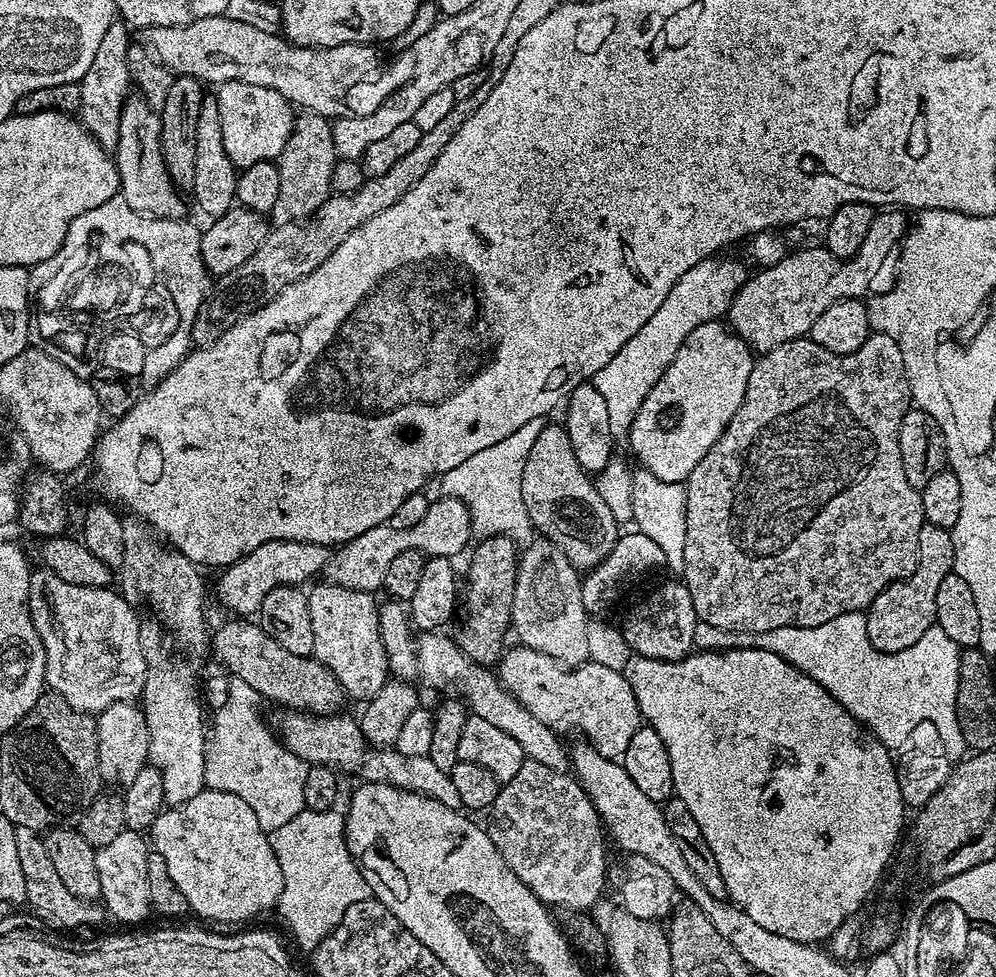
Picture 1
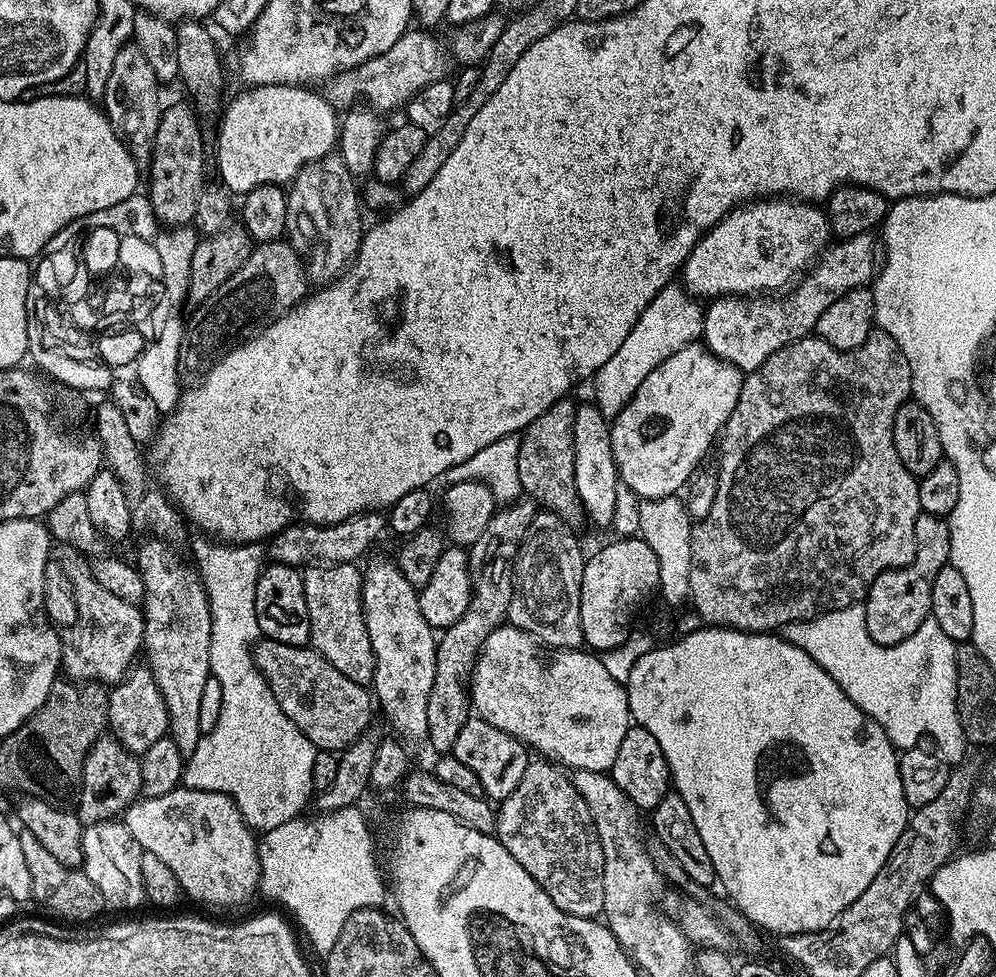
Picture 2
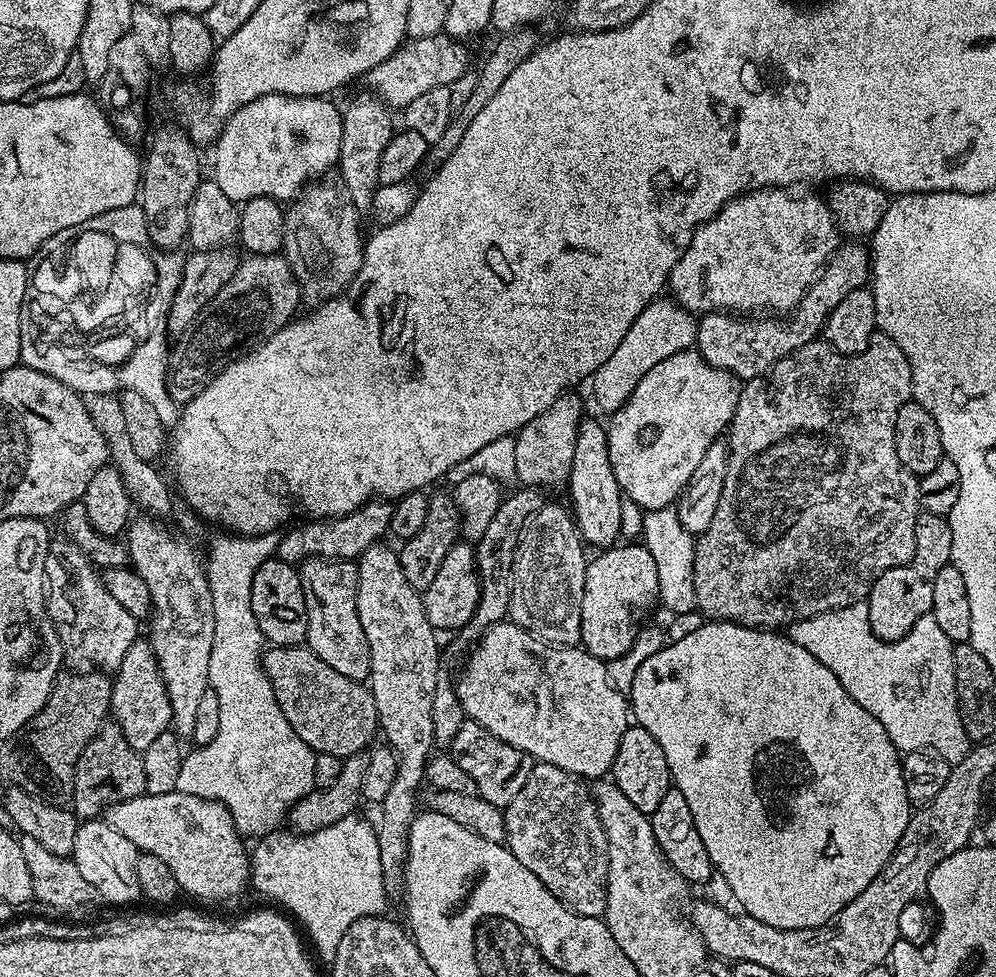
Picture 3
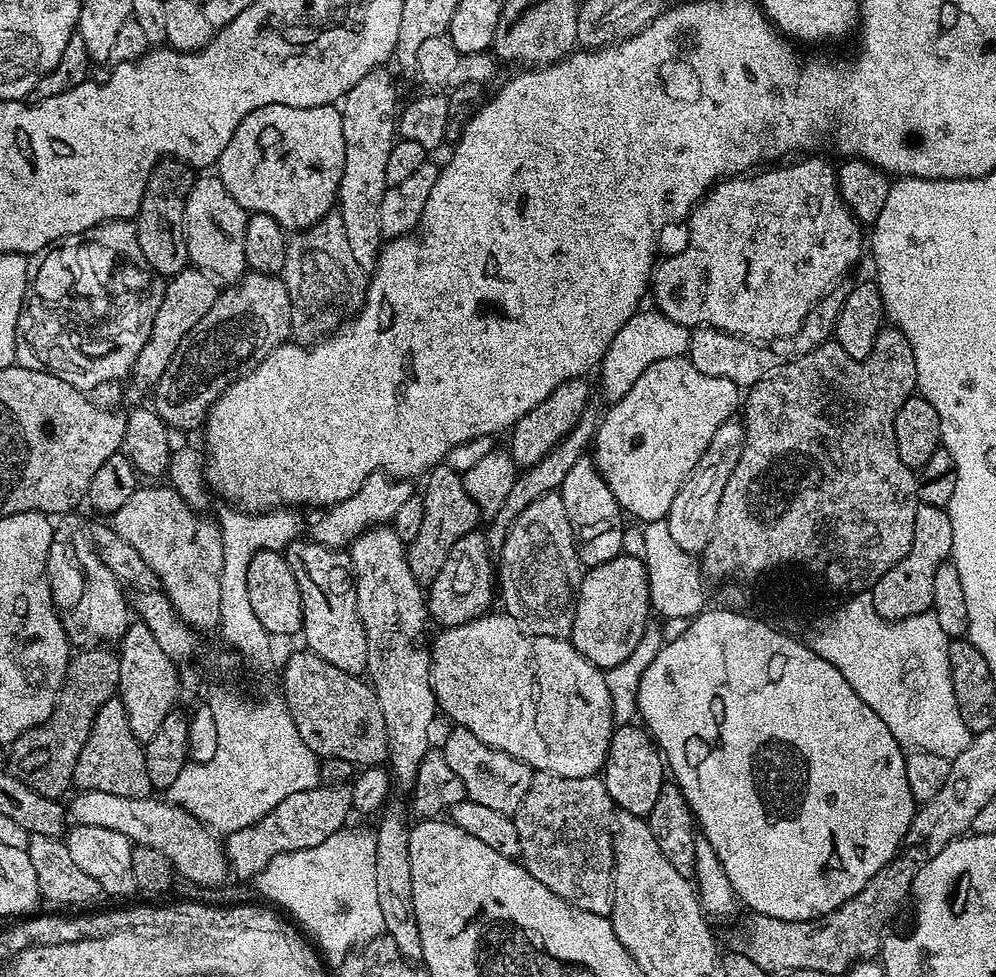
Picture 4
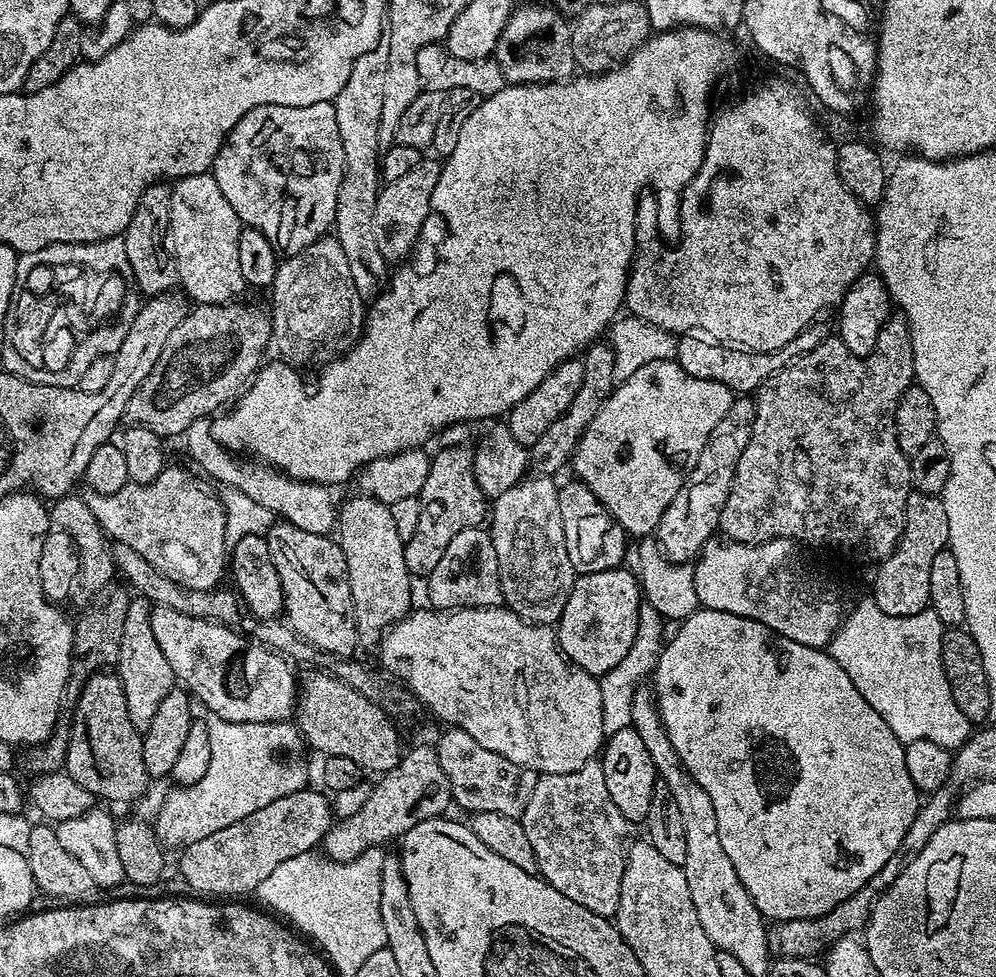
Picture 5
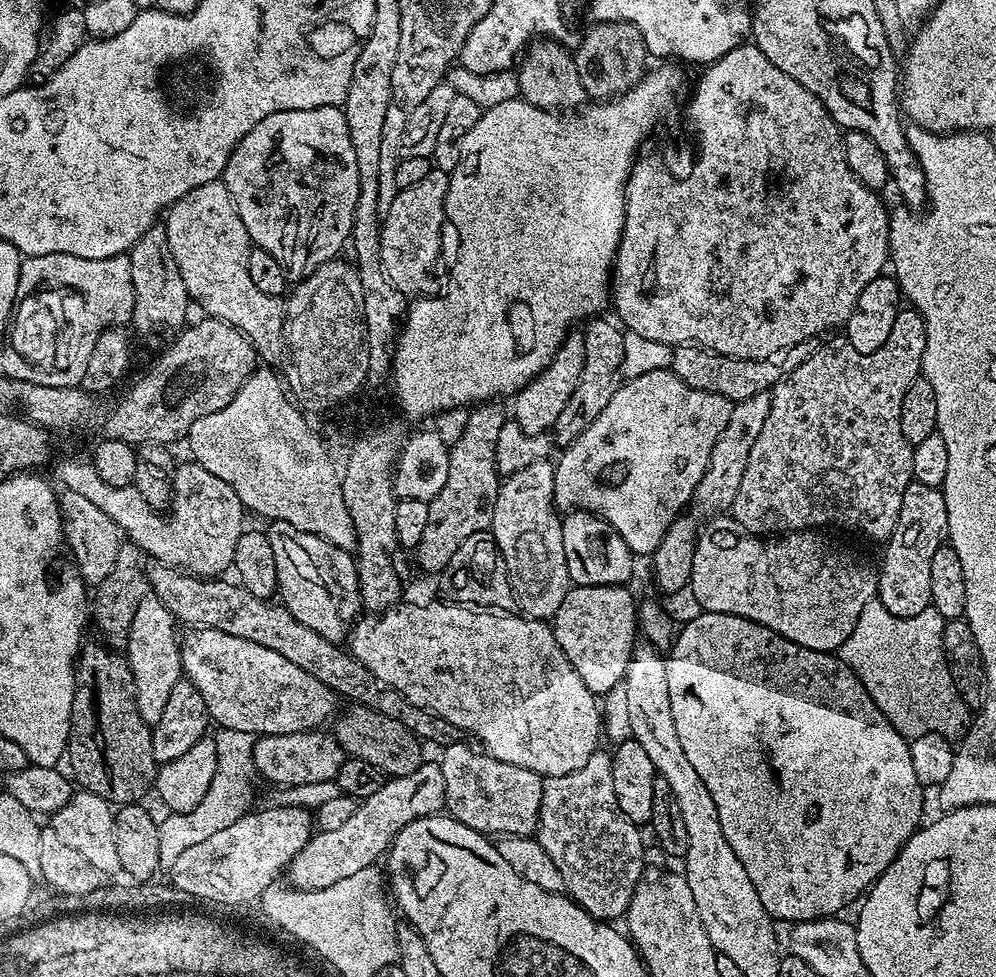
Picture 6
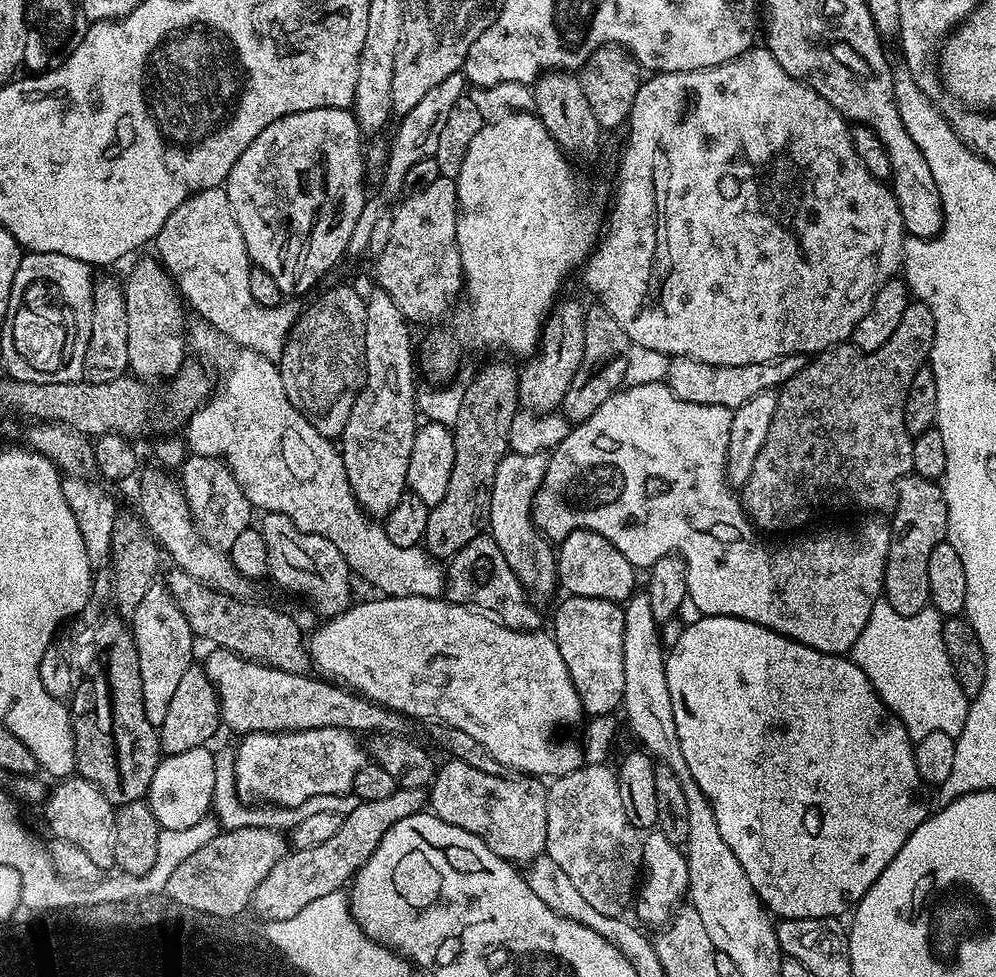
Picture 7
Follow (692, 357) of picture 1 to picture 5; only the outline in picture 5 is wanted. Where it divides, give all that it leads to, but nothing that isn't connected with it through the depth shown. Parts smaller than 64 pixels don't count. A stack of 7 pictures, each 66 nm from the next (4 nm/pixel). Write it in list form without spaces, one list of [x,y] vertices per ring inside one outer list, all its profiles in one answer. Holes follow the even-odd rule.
[[[675,359],[646,362],[642,370],[634,370],[630,378],[613,387],[611,398],[604,403],[602,410],[598,410],[594,422],[590,422],[576,448],[571,471],[576,471],[575,479],[600,499],[607,515],[615,518],[629,537],[647,537],[655,533],[662,514],[684,487],[710,434],[718,422],[722,422],[726,410],[730,410],[733,399],[734,393],[722,386],[722,382],[694,378],[694,374],[686,374],[686,370],[682,370]]]

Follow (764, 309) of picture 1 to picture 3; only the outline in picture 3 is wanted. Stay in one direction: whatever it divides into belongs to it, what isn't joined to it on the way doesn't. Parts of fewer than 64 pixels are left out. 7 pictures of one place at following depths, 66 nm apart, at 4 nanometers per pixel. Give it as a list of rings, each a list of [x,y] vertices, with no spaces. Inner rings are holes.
[[[844,242],[828,259],[824,271],[804,291],[804,296],[786,318],[749,318],[744,314],[729,314],[724,310],[705,312],[696,326],[695,347],[710,366],[726,370],[737,380],[753,380],[770,367],[777,358],[790,354],[821,335],[830,310],[850,294],[850,290],[865,287],[870,280],[870,252],[860,242]]]

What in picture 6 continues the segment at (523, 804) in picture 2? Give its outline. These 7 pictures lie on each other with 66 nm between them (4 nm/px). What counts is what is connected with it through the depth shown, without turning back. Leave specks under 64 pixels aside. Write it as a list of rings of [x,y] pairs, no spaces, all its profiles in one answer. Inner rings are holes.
[[[596,751],[578,770],[544,781],[540,821],[534,836],[554,858],[567,895],[601,922],[616,922],[627,913],[632,895],[644,872],[641,829],[618,806],[614,794],[611,755]]]

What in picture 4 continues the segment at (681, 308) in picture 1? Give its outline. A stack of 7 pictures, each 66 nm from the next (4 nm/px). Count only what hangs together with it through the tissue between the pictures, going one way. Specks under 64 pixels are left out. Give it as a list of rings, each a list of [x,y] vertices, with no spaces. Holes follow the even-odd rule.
[[[659,310],[644,311],[637,311],[636,315],[626,322],[626,326],[622,326],[618,334],[614,334],[614,342],[610,342],[604,359],[598,365],[600,388],[608,402],[621,400],[626,390],[630,390],[630,386],[638,382],[646,366],[654,366],[654,362],[662,362],[662,358],[674,358],[687,353],[689,329],[666,318]]]

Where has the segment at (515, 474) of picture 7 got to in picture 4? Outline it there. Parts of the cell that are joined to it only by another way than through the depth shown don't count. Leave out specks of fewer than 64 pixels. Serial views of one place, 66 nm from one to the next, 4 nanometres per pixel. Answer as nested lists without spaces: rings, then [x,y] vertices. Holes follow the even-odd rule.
[[[559,491],[547,492],[542,498],[538,498],[538,502],[530,502],[530,506],[526,506],[526,510],[522,510],[522,514],[518,514],[518,518],[513,522],[512,528],[508,531],[508,537],[504,540],[503,548],[498,552],[498,596],[504,599],[503,611],[507,615],[513,616],[518,621],[521,628],[532,633],[533,636],[553,636],[559,640],[571,637],[572,623],[574,622],[574,614],[572,609],[576,602],[576,590],[580,587],[580,578],[582,575],[582,565],[580,563],[580,555],[576,553],[576,539],[572,536],[572,527],[570,526],[570,518],[566,518],[566,506],[562,506],[562,498]]]

